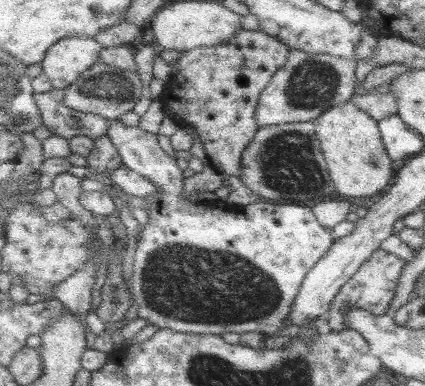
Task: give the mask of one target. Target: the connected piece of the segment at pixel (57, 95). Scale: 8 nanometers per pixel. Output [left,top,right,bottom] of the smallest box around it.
[34,88,65,135]

